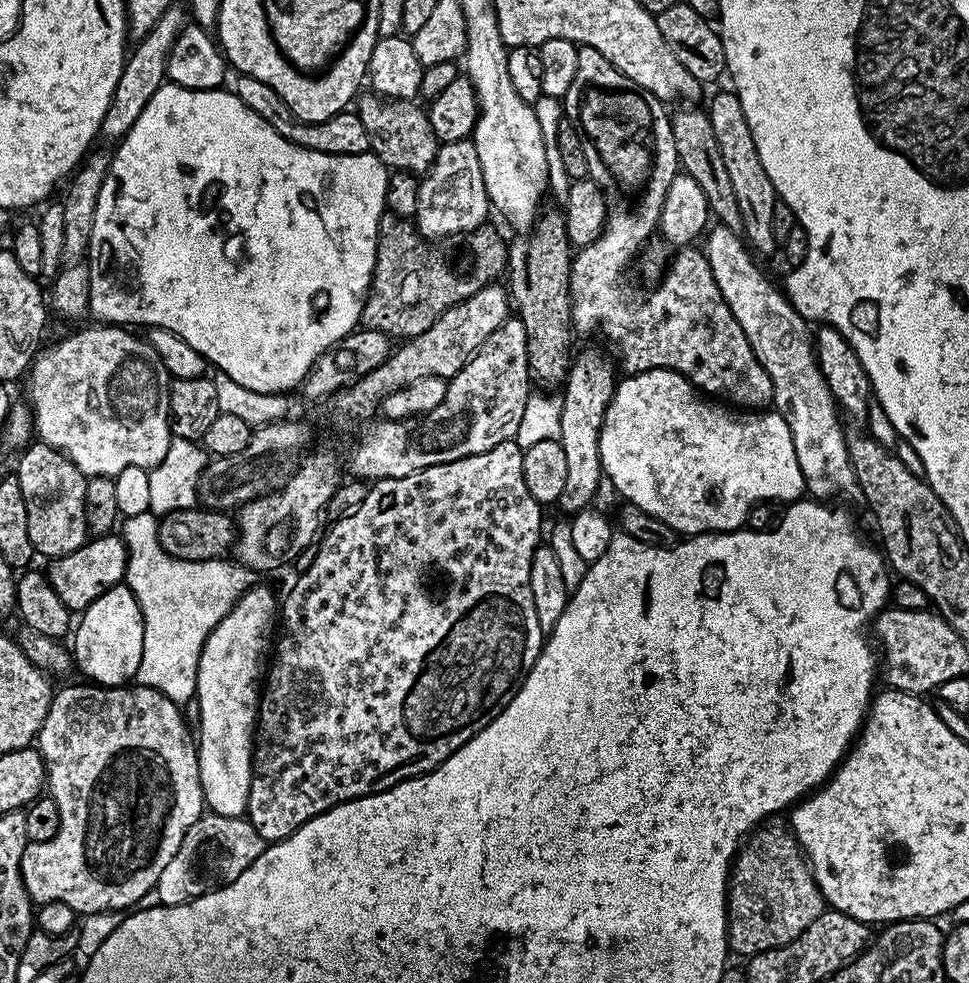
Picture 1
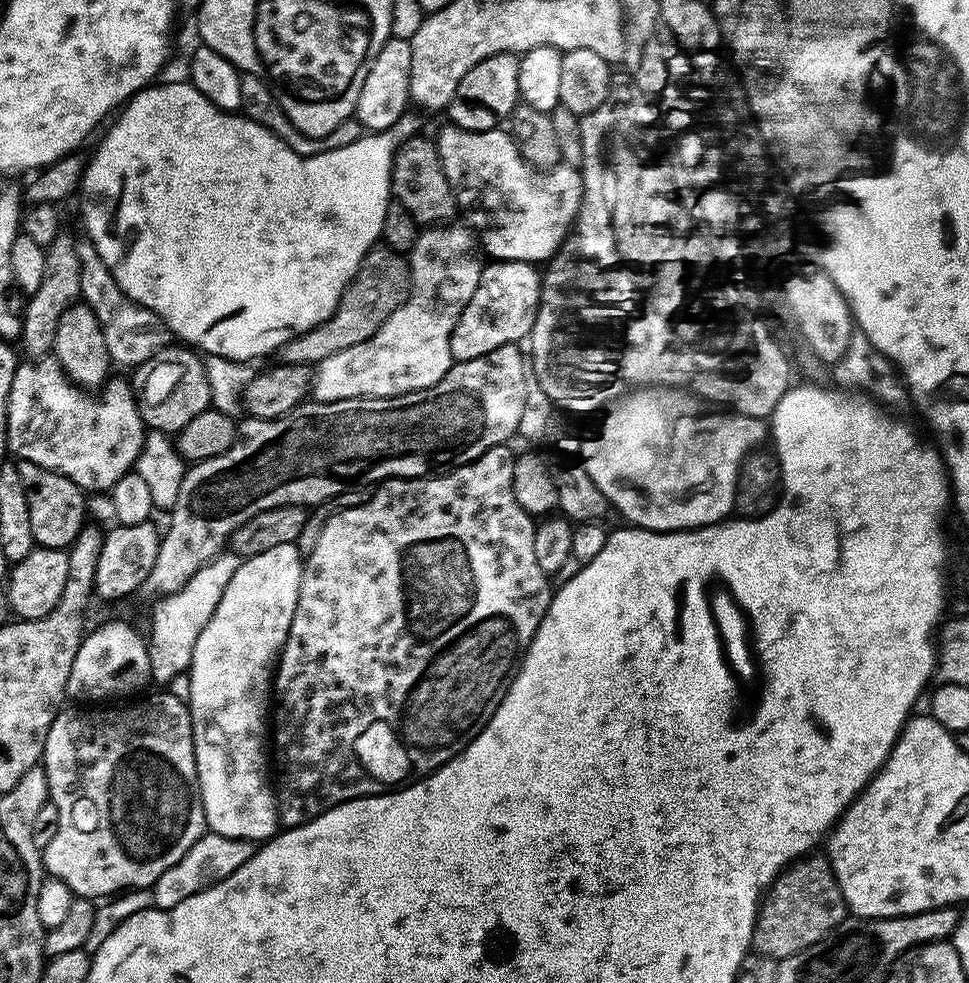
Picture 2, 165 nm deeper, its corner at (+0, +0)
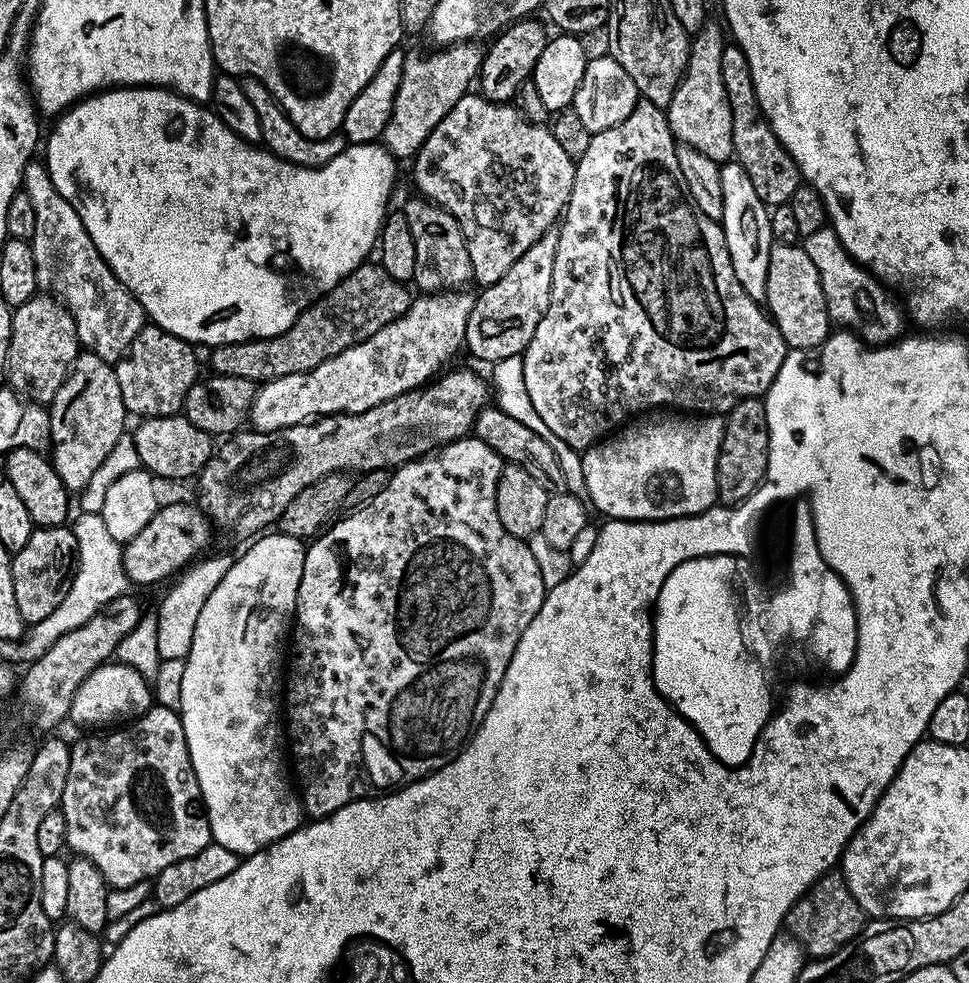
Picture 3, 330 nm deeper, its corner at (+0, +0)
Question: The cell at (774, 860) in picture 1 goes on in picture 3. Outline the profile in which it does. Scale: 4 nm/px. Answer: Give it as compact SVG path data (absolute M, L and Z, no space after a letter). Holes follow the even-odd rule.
M833 870L813 882L794 902L791 910L784 915L783 927L787 935L793 936L803 946L809 957L819 958L836 952L846 942L860 935L866 923L866 913L858 906L858 898L850 894L843 871Z

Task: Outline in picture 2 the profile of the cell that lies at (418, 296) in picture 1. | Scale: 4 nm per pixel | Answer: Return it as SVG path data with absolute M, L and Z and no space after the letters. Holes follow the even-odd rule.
M372 248L362 258L331 318L314 326L314 330L287 340L278 350L279 363L315 366L330 358L330 354L338 354L338 350L346 350L358 342L366 342L384 325L386 318L390 318L390 314L404 304L411 290L409 261L391 248Z

